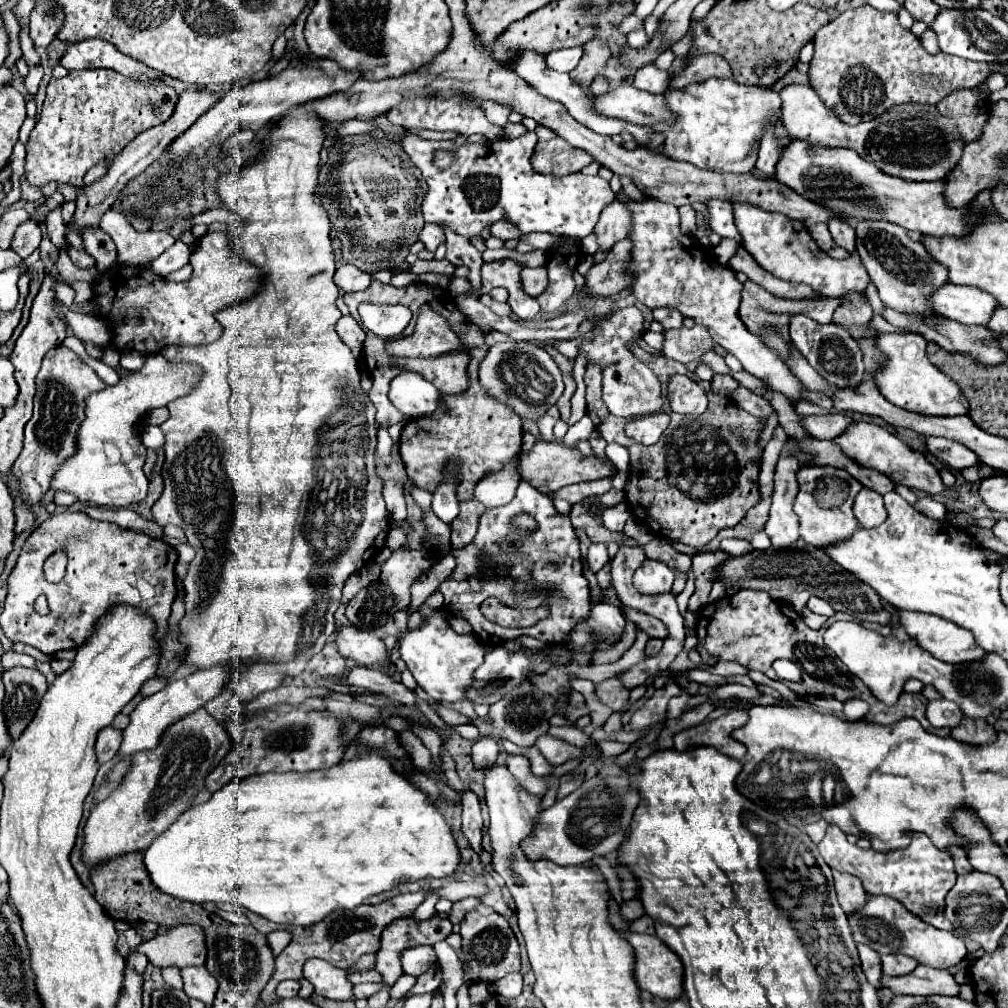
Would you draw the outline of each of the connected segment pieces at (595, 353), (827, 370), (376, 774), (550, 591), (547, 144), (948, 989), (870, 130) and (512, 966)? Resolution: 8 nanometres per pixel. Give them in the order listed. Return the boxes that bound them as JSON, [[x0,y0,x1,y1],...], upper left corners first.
[[580,307,664,417],[790,314,864,387],[144,755,460,927],[438,483,590,645],[530,125,592,175],[880,965,958,995],[780,85,962,181],[460,905,520,981]]

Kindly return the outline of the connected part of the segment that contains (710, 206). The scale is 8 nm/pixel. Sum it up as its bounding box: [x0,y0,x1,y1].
[706,199,740,241]

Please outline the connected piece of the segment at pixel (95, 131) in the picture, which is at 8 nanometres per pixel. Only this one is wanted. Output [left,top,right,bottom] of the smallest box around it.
[26,69,178,187]

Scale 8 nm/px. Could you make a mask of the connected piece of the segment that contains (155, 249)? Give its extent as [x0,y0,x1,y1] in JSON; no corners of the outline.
[100,209,176,265]

